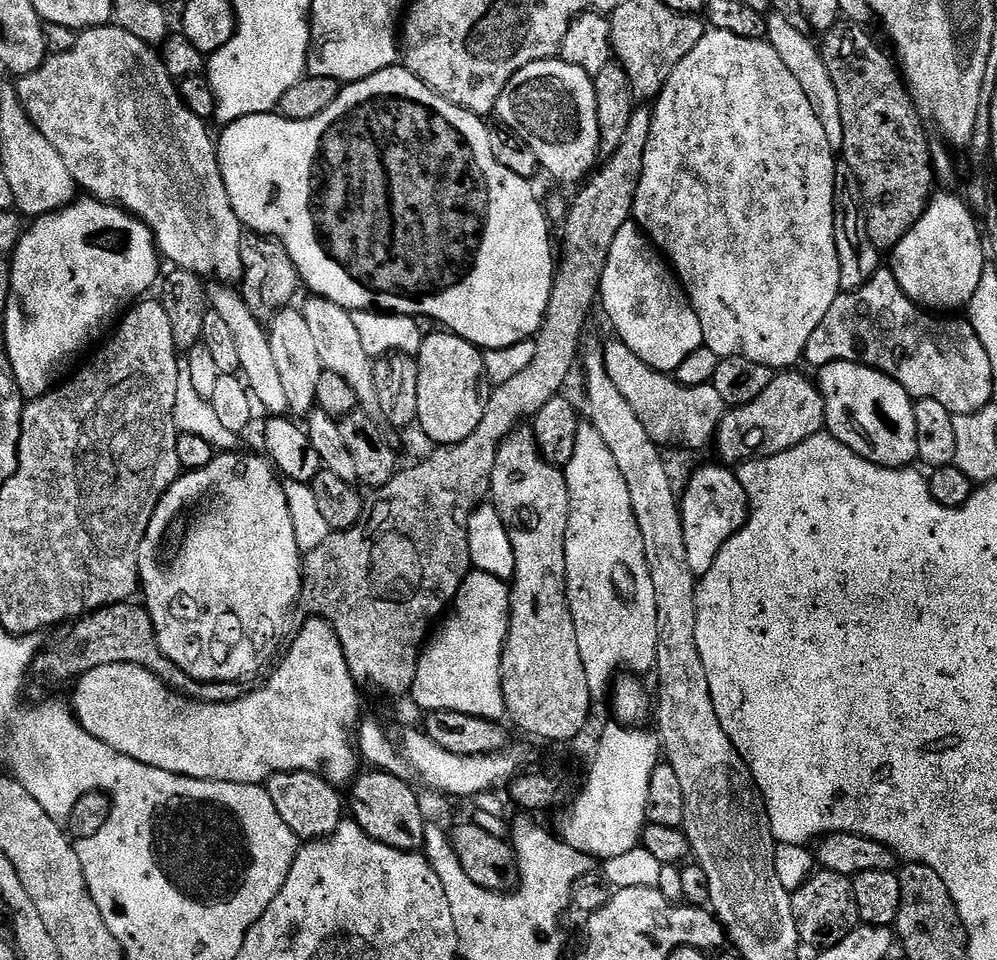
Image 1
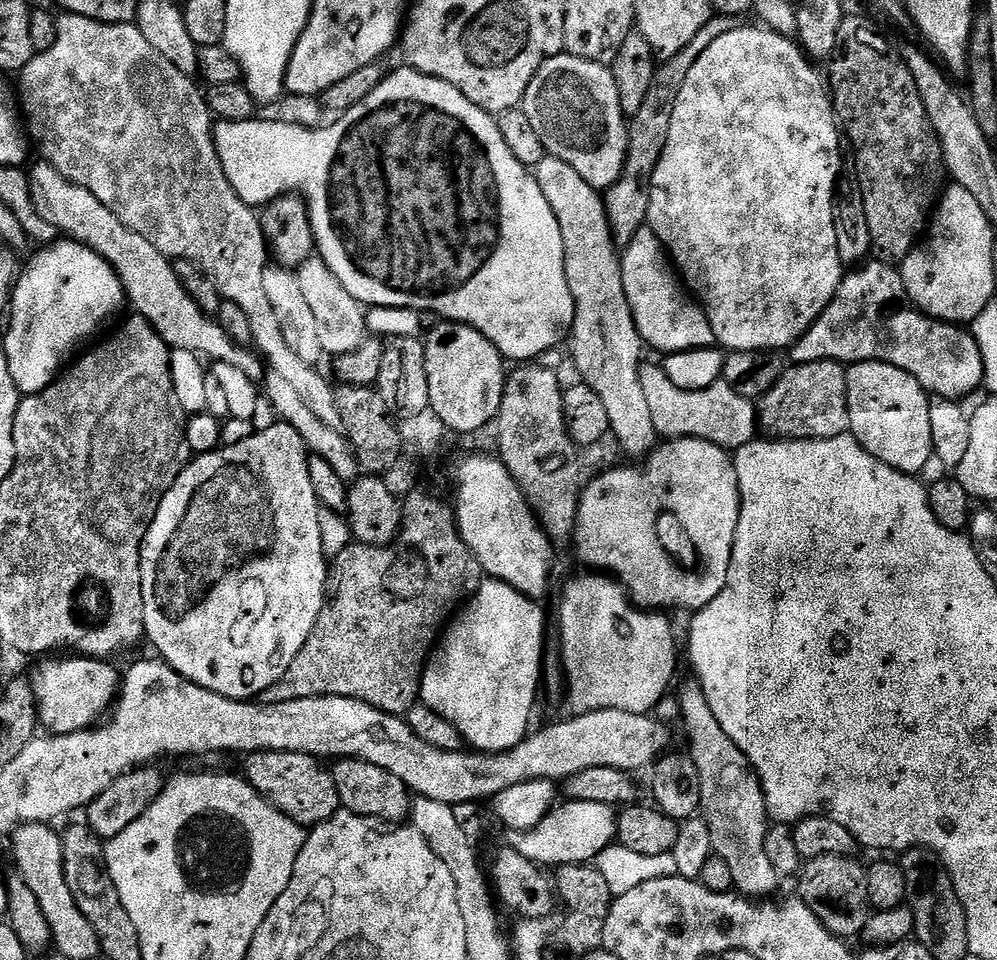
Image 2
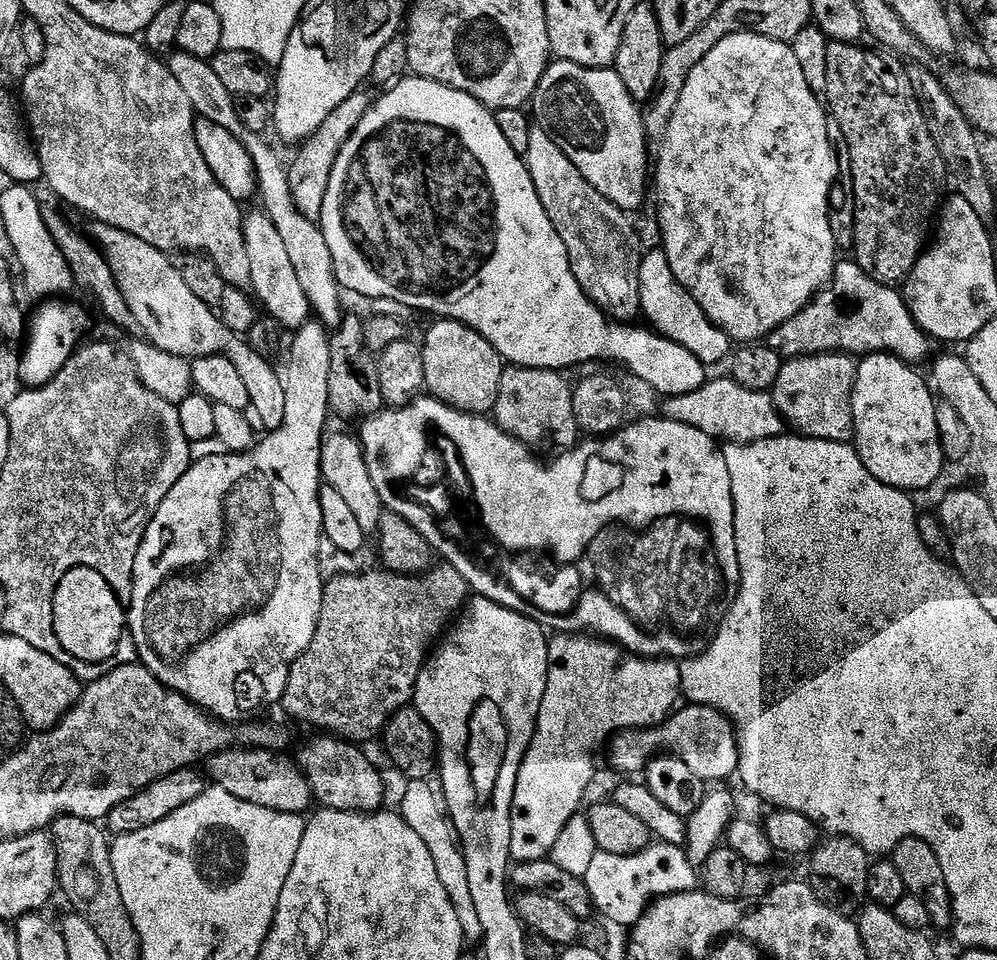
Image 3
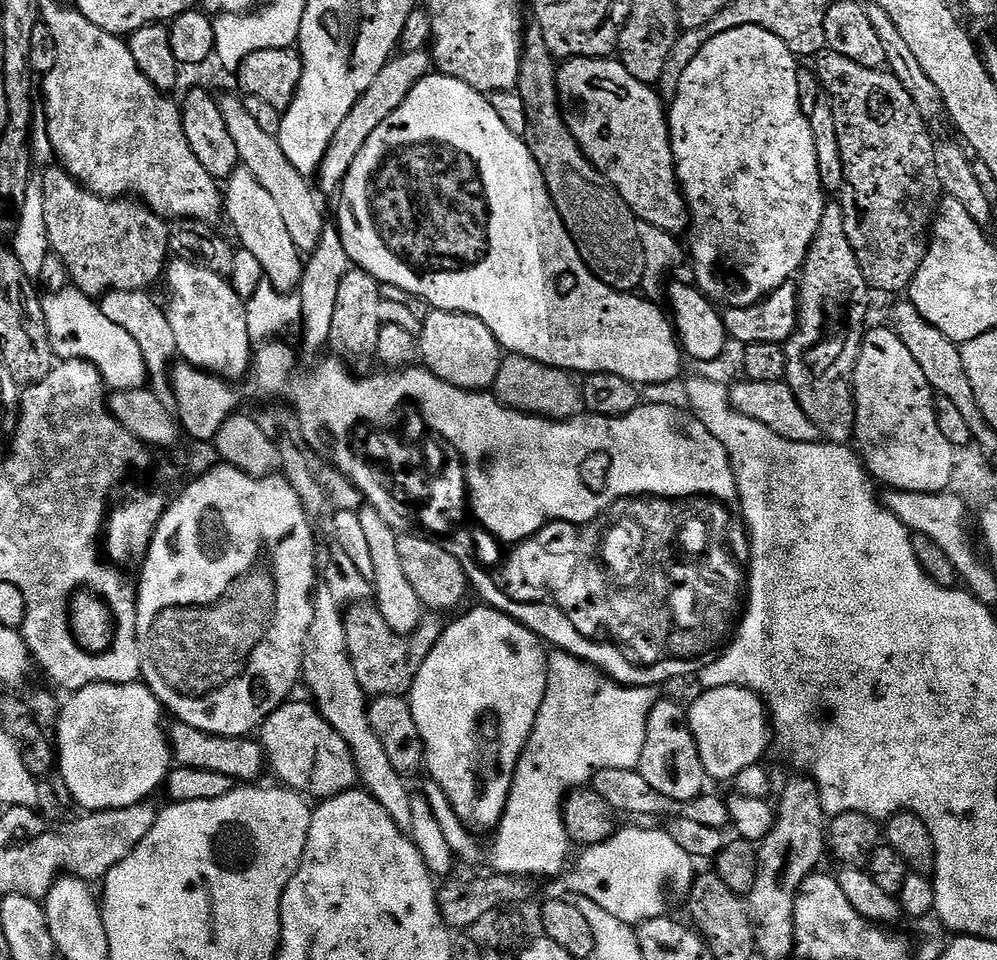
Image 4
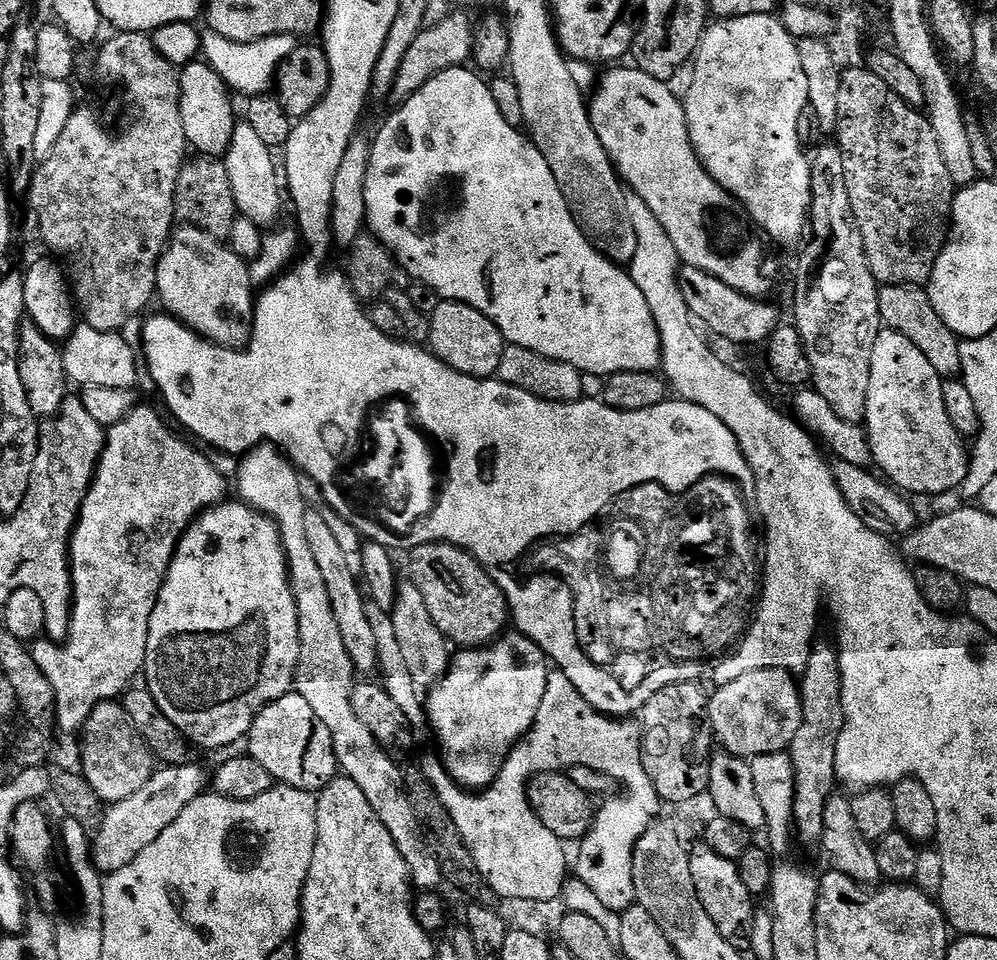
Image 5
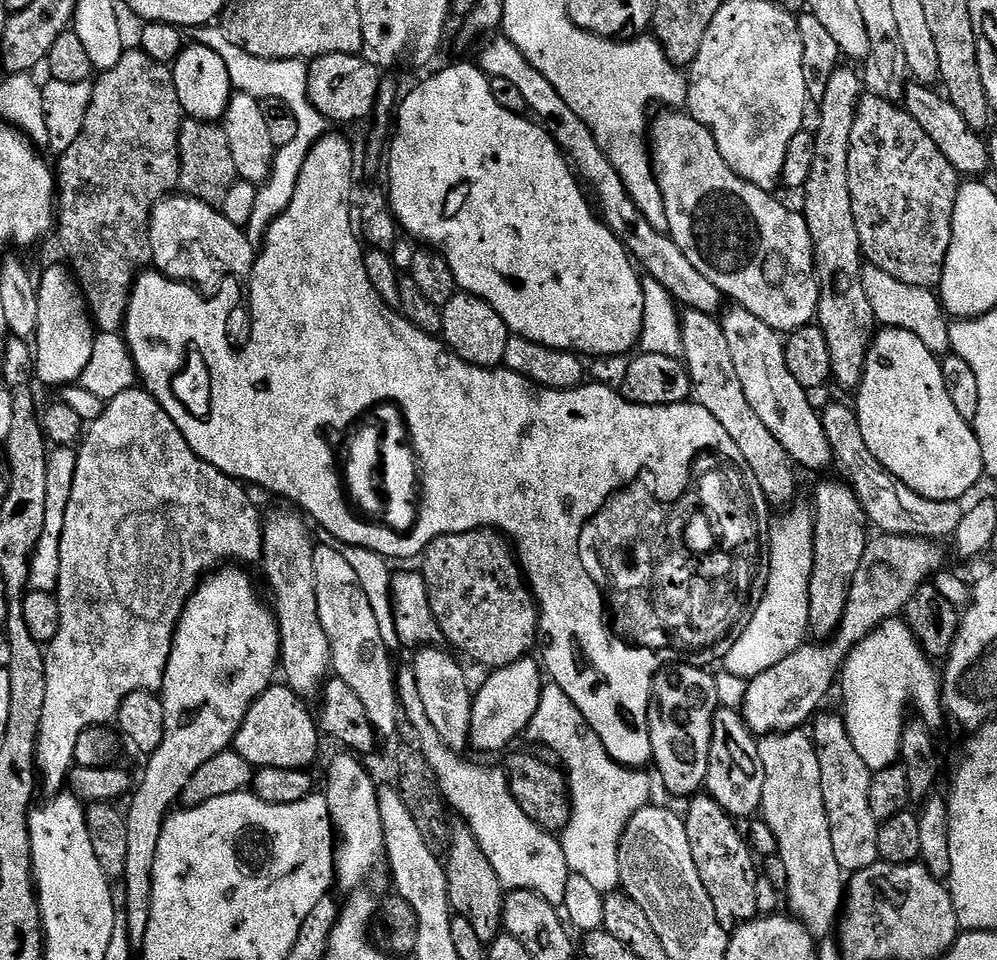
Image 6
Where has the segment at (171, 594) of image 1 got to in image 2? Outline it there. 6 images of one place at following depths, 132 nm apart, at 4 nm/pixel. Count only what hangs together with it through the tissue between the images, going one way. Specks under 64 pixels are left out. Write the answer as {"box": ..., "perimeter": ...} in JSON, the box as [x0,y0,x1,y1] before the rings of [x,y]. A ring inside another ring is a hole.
{"box":[140,422,329,701],"perimeter":[[[287,422],[269,423],[266,434],[259,430],[253,431],[253,436],[232,444],[229,448],[217,447],[215,450],[197,455],[180,473],[176,479],[182,488],[194,486],[196,482],[208,476],[208,470],[220,468],[212,478],[202,482],[190,496],[190,502],[202,492],[206,484],[216,480],[222,474],[222,462],[230,460],[248,460],[260,464],[258,472],[268,482],[268,490],[262,488],[262,500],[270,508],[270,524],[272,524],[272,542],[264,548],[258,548],[234,564],[224,566],[226,570],[214,582],[206,582],[208,588],[196,596],[194,604],[182,612],[172,614],[166,608],[140,608],[142,632],[150,643],[156,647],[155,655],[169,664],[182,678],[202,686],[219,696],[231,700],[255,701],[263,697],[270,686],[274,686],[288,672],[288,667],[294,662],[296,655],[302,650],[306,638],[314,630],[324,605],[326,585],[328,582],[329,561],[324,561],[326,552],[320,529],[320,513],[322,511],[319,499],[314,494],[313,483],[310,482],[308,459],[310,453],[304,447],[304,440],[298,430]]]}

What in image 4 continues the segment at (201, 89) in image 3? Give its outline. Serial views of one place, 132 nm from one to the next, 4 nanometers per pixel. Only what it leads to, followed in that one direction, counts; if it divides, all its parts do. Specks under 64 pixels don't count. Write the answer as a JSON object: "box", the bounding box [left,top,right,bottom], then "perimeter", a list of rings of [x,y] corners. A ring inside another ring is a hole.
{"box":[218,95,326,254],"perimeter":[[[221,95],[218,103],[222,122],[226,122],[226,130],[230,130],[230,138],[234,138],[234,146],[238,146],[240,164],[248,168],[250,174],[254,174],[254,178],[262,182],[262,188],[274,197],[274,202],[282,213],[282,219],[286,222],[286,230],[289,231],[294,246],[302,254],[311,254],[322,238],[326,223],[324,212],[320,209],[321,197],[313,185],[313,189],[308,185],[311,184],[309,177],[298,174],[290,158],[282,154],[279,139],[266,134],[266,130],[262,130],[262,126],[258,126],[258,121],[250,115],[250,110],[246,110],[243,99],[239,95],[236,96]]]}

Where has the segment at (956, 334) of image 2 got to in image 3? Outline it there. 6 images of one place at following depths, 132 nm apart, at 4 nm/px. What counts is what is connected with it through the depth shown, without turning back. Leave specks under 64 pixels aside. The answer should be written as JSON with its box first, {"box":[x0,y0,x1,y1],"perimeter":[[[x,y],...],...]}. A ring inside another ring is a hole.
{"box":[766,259,934,366],"perimeter":[[[841,259],[827,287],[809,300],[808,305],[798,314],[794,314],[794,318],[782,322],[782,326],[775,328],[766,337],[767,347],[773,348],[781,358],[818,356],[825,352],[851,354],[853,357],[863,358],[869,354],[887,352],[889,356],[897,356],[905,364],[920,366],[924,359],[927,361],[933,355],[934,344],[928,333],[916,325],[916,319],[912,317],[912,312],[908,308],[907,299],[896,292],[899,291],[895,287],[880,284],[874,278],[870,278],[870,274],[866,274],[866,270],[862,270],[855,259]]]}

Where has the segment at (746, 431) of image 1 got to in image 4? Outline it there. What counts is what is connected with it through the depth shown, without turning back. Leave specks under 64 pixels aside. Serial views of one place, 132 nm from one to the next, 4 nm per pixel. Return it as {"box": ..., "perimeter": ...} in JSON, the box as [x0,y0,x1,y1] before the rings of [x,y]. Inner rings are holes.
{"box":[784,203,869,444],"perimeter":[[[829,203],[822,214],[820,232],[798,276],[800,315],[796,332],[784,345],[784,353],[788,363],[786,383],[794,390],[798,404],[818,426],[821,435],[837,444],[848,444],[856,434],[856,393],[852,391],[852,379],[869,323],[868,292],[869,282],[858,266],[850,238],[846,238],[844,209],[839,203]]]}

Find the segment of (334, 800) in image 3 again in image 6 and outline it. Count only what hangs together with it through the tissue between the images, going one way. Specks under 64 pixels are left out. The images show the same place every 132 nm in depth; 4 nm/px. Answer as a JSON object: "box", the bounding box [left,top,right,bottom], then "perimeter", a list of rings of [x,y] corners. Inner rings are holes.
{"box":[234,683,321,769],"perimeter":[[[273,683],[253,702],[234,741],[234,751],[253,766],[261,768],[311,769],[320,752],[321,729],[317,717],[304,704],[300,693],[283,683]]]}

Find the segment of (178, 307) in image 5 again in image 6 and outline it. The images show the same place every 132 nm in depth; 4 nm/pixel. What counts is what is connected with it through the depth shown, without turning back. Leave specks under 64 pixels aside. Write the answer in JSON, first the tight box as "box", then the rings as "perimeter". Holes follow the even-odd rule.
{"box":[150,194,258,285],"perimeter":[[[169,194],[154,206],[150,246],[155,271],[191,285],[217,284],[224,274],[246,274],[258,255],[241,225],[230,222],[217,205],[189,194]]]}

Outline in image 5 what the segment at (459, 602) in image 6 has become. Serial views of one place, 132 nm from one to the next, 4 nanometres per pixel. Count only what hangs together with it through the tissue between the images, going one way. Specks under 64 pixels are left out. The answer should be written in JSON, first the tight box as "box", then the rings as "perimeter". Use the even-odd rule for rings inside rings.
{"box":[407,544,510,649],"perimeter":[[[423,544],[411,549],[407,556],[407,575],[426,601],[426,610],[430,610],[434,626],[442,630],[449,642],[465,649],[482,648],[500,639],[507,629],[504,627],[510,624],[508,603],[494,578],[486,574],[484,566],[469,552],[453,544]]]}

